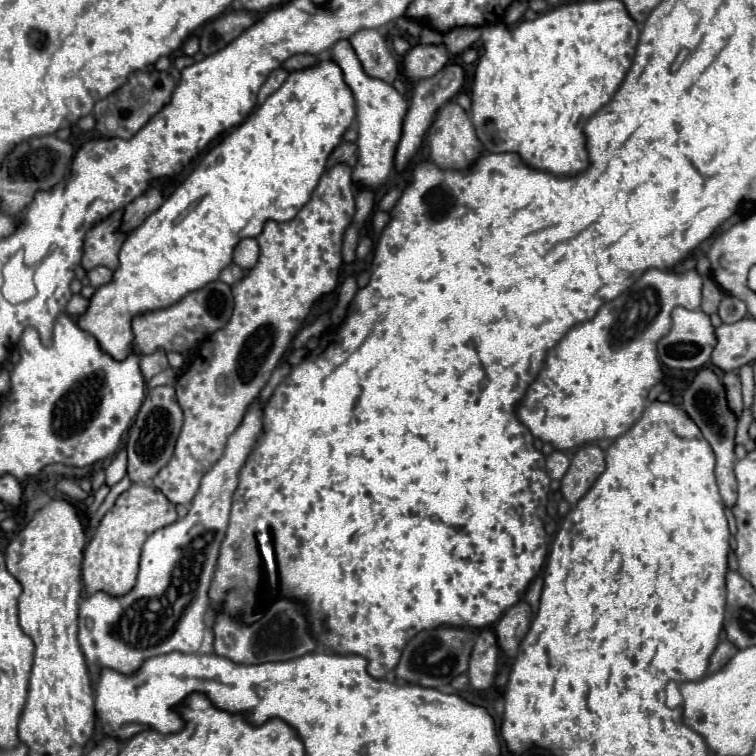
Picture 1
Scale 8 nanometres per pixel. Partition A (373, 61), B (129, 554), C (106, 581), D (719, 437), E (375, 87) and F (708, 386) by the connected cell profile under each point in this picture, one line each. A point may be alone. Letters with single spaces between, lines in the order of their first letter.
A
B C
D F
E

